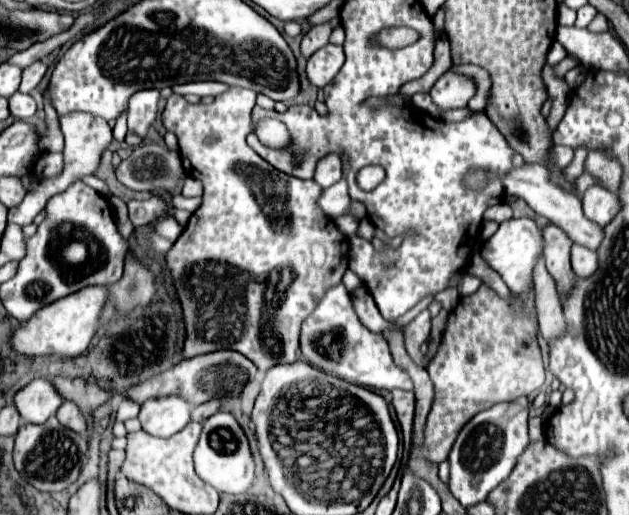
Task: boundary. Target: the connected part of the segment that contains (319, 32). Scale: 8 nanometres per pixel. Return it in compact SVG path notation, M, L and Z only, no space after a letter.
M330 23L312 27L312 29L304 35L304 39L302 39L302 43L300 43L302 57L308 59L316 49L324 47L324 45L328 43L328 39L330 39L330 33L332 33L332 25L330 25Z

